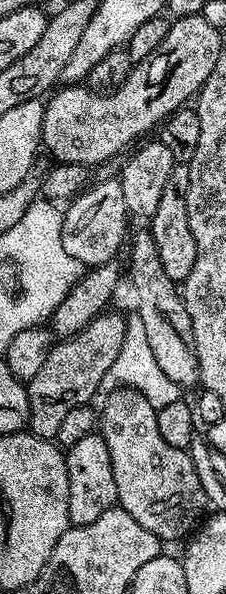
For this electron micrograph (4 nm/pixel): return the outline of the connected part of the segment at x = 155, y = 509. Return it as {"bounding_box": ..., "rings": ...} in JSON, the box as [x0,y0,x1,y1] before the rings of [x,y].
{"bounding_box":[98,388,209,543],"rings":[[[116,388],[104,399],[104,407],[98,410],[98,433],[106,440],[106,452],[110,454],[119,509],[130,512],[130,516],[134,516],[134,520],[138,520],[146,532],[154,532],[154,536],[165,543],[175,538],[187,539],[205,517],[204,506],[209,505],[206,492],[202,492],[202,480],[198,480],[198,472],[194,472],[191,453],[182,448],[173,448],[166,444],[165,438],[158,436],[157,409],[151,406],[142,392]]]}

